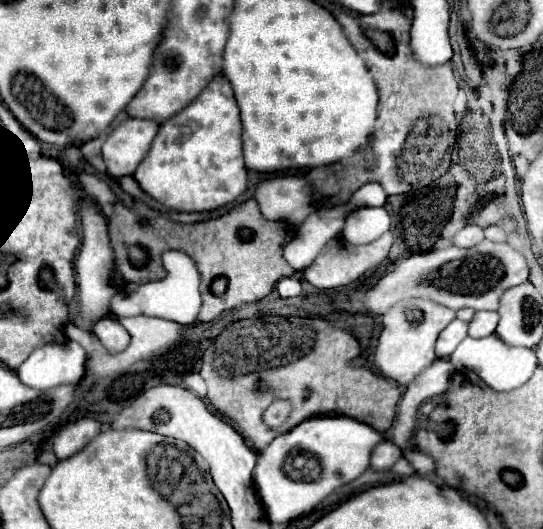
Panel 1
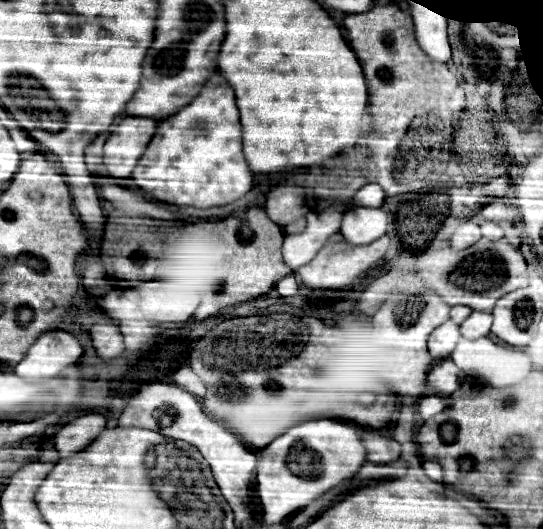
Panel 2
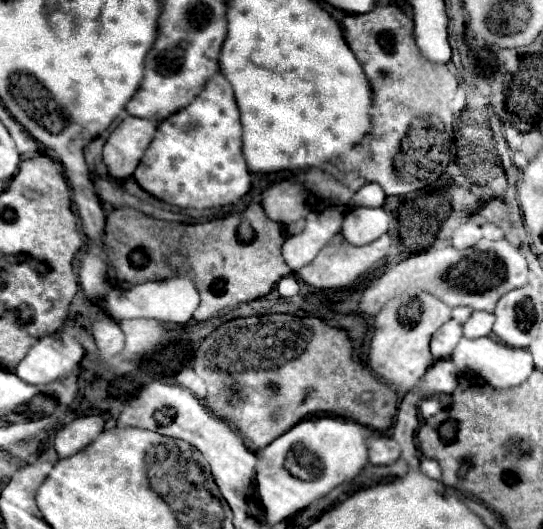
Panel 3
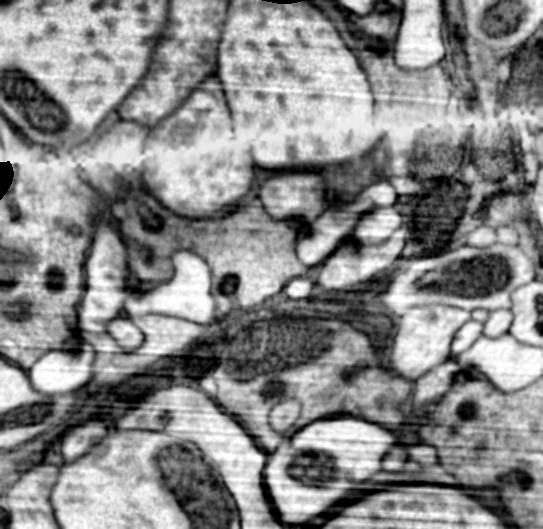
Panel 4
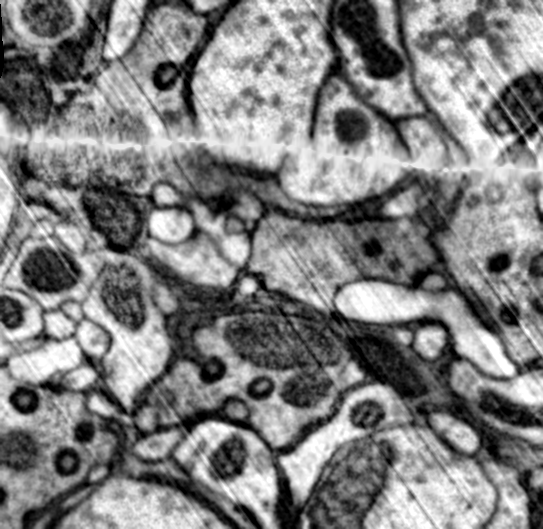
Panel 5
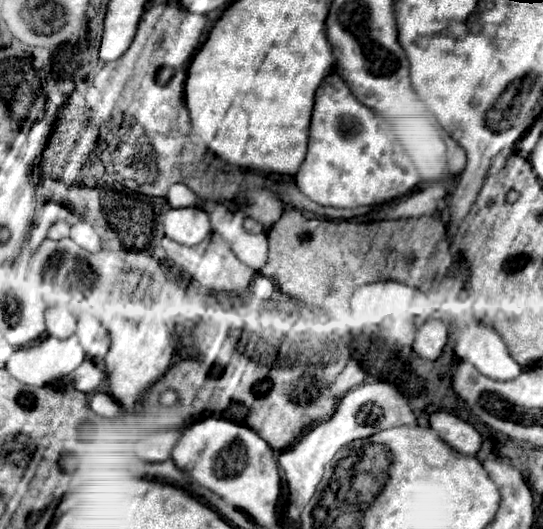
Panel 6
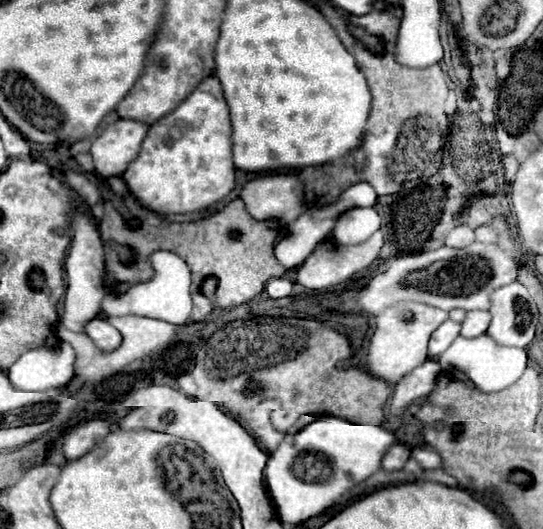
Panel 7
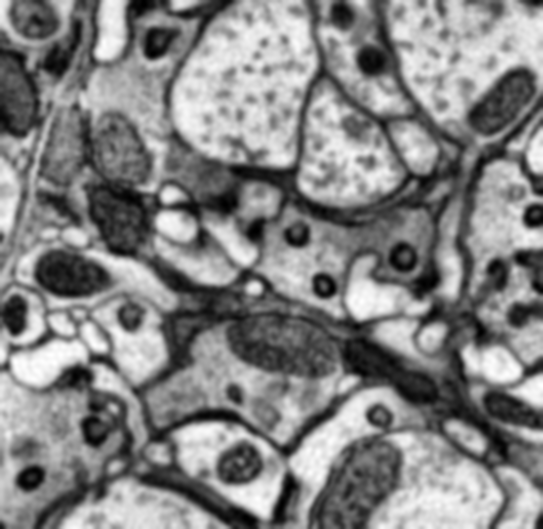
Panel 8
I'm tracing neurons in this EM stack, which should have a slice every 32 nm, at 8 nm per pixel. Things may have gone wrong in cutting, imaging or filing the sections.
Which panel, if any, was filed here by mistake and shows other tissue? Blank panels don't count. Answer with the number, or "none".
none

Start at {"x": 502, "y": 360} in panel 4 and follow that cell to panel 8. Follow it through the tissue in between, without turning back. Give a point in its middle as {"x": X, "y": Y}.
{"x": 38, "y": 368}

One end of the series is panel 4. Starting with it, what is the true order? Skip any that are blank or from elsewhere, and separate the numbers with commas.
4, 7, 1, 8, 3, 2, 6, 5

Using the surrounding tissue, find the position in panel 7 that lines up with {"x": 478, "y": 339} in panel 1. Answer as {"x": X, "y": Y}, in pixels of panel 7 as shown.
{"x": 468, "y": 339}

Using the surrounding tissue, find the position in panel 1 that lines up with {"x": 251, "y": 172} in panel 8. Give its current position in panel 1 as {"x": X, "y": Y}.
{"x": 291, "y": 172}

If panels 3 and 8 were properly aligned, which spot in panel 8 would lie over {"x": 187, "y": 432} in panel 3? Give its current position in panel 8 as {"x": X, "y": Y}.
{"x": 355, "y": 432}

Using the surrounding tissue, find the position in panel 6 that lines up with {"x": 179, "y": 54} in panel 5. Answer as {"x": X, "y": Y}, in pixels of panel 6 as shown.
{"x": 177, "y": 53}

